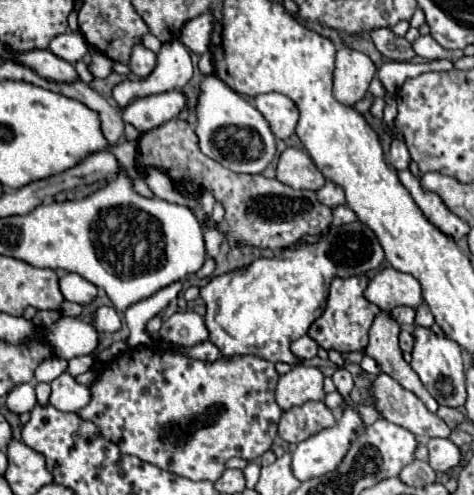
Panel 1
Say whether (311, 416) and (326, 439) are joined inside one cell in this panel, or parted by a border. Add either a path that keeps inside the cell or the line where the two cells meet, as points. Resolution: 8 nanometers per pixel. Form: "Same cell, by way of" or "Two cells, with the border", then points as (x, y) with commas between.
Two cells, with the border (293, 447), (299, 444), (299, 442), (307, 440), (309, 436), (334, 426), (337, 419)

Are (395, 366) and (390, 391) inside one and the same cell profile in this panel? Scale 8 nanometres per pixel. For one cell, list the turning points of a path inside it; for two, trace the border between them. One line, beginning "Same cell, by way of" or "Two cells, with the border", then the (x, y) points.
Two cells, with the border (382, 373), (388, 374), (393, 380), (401, 384), (403, 388), (416, 394), (431, 412), (437, 413)

